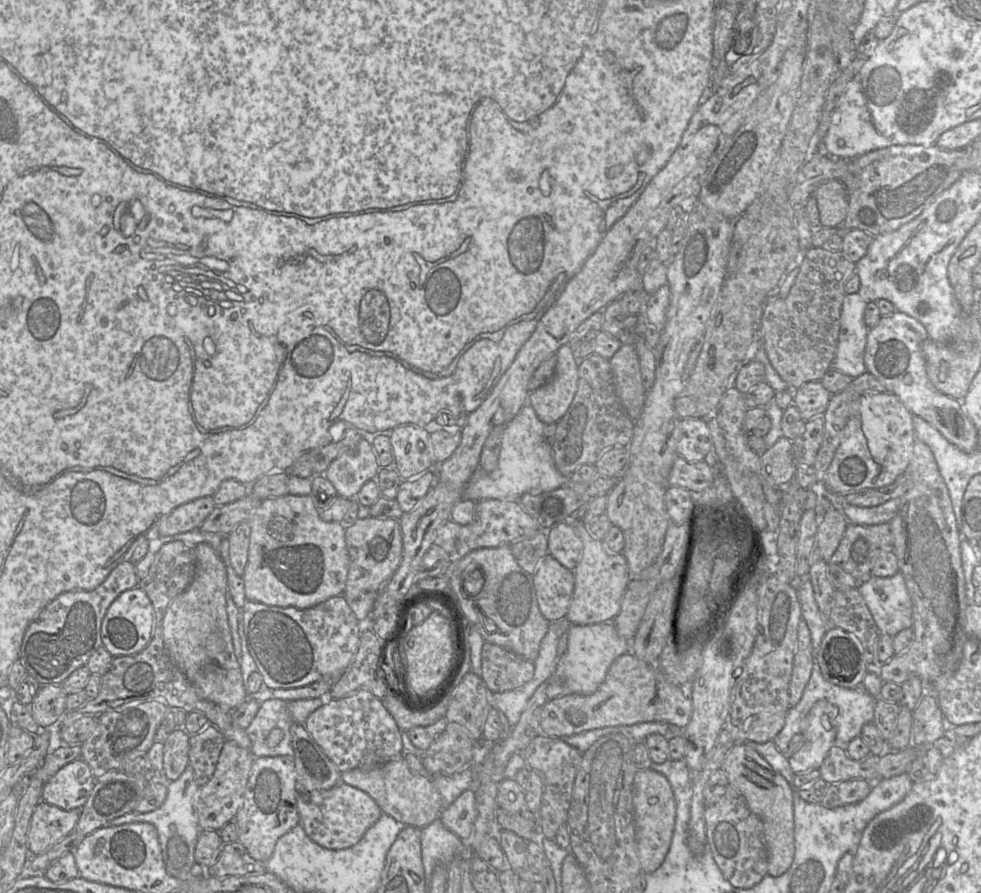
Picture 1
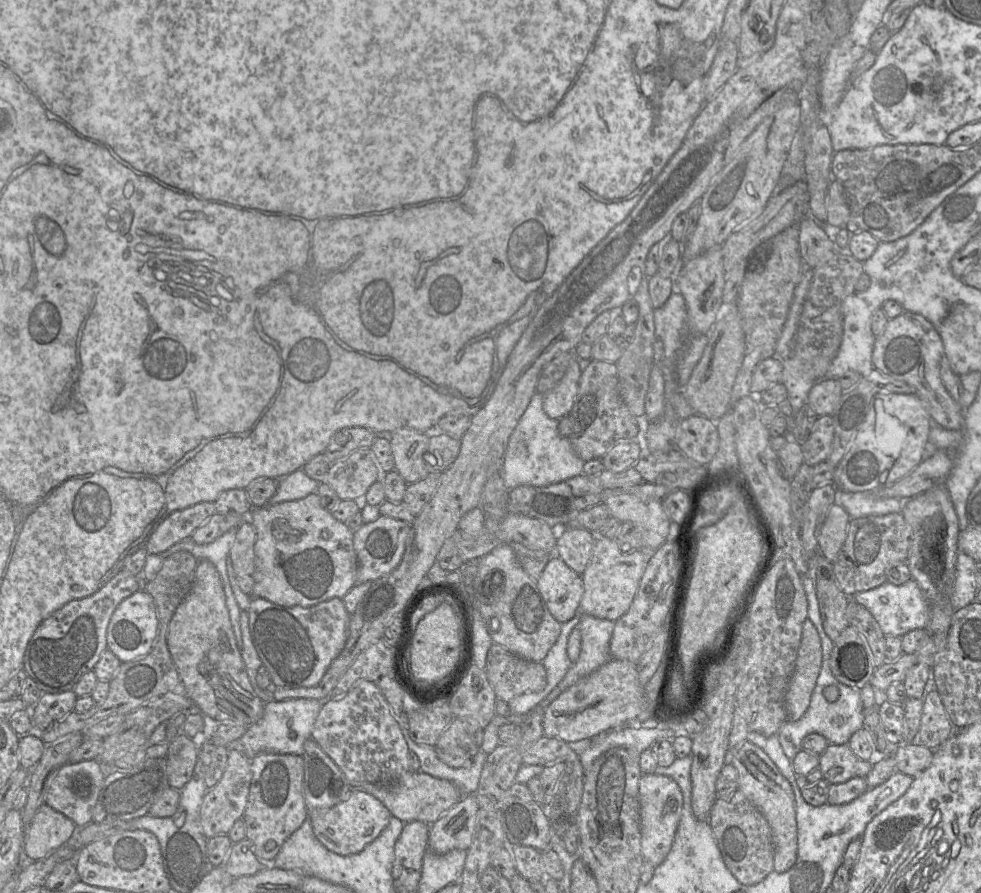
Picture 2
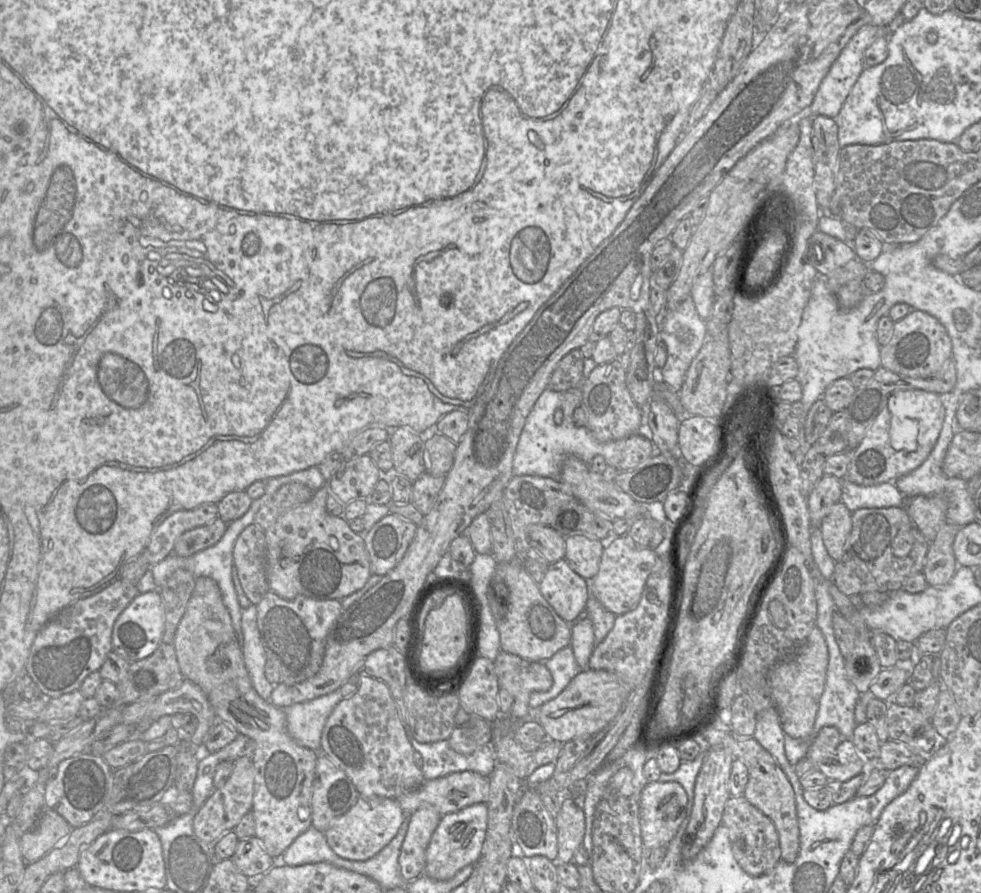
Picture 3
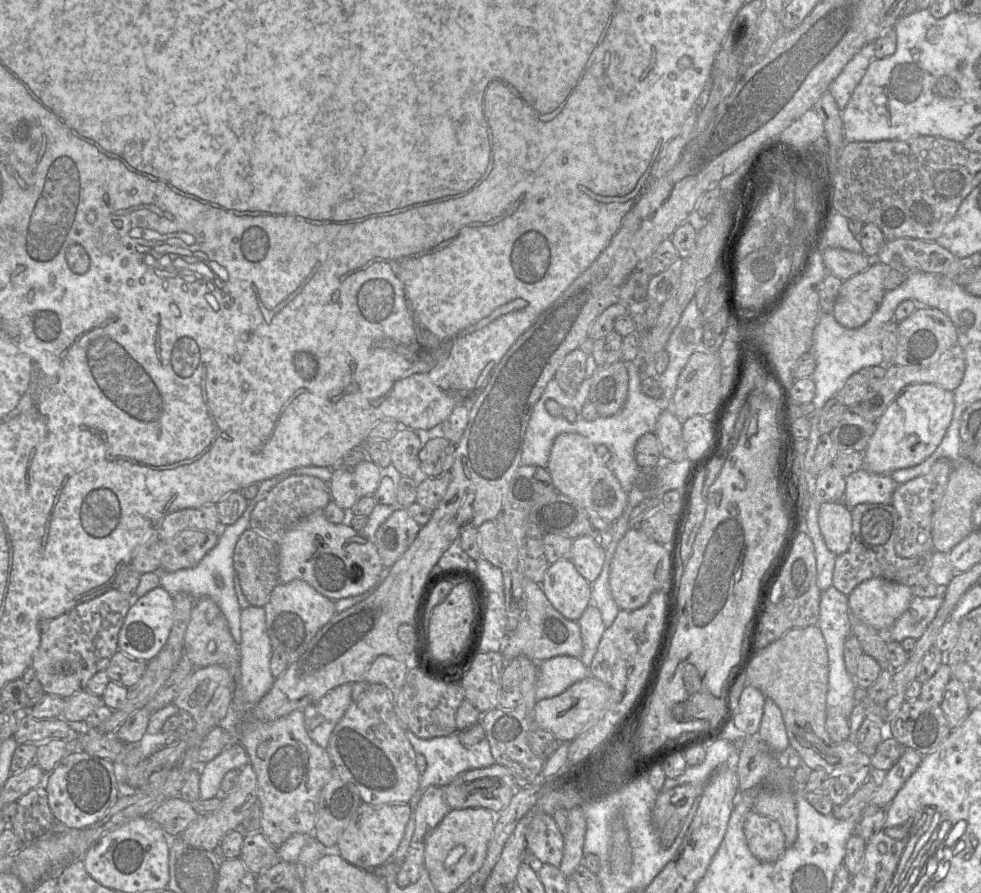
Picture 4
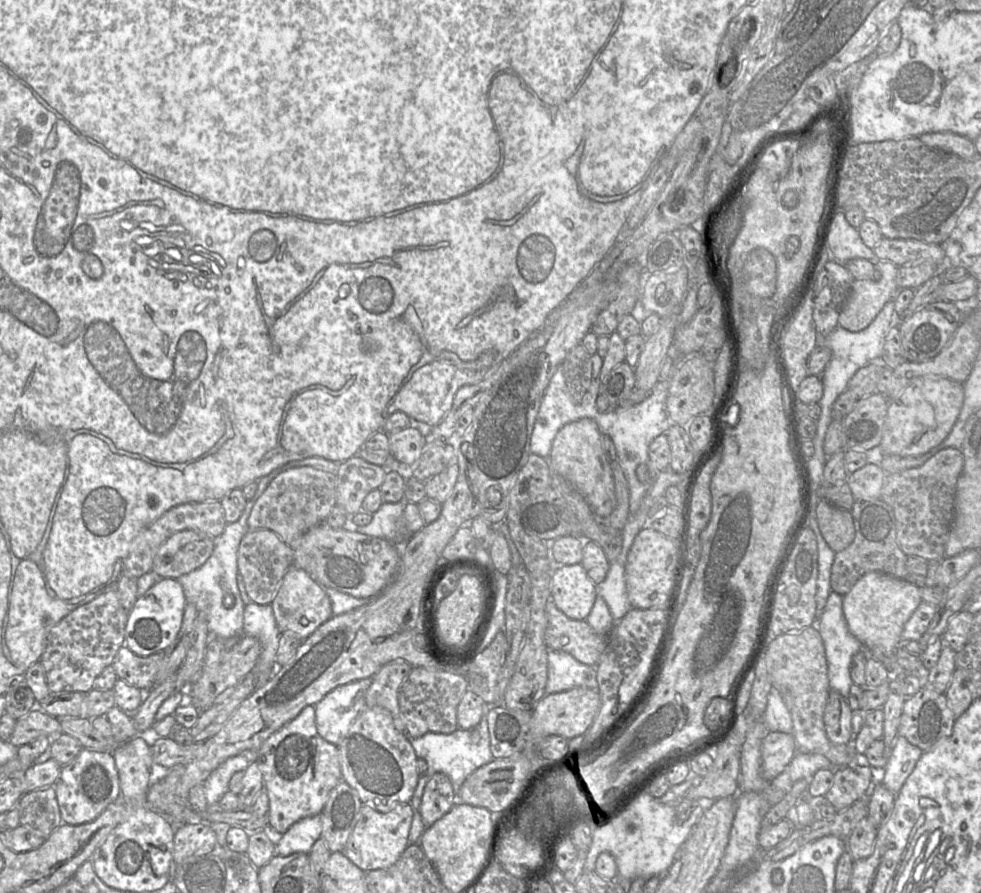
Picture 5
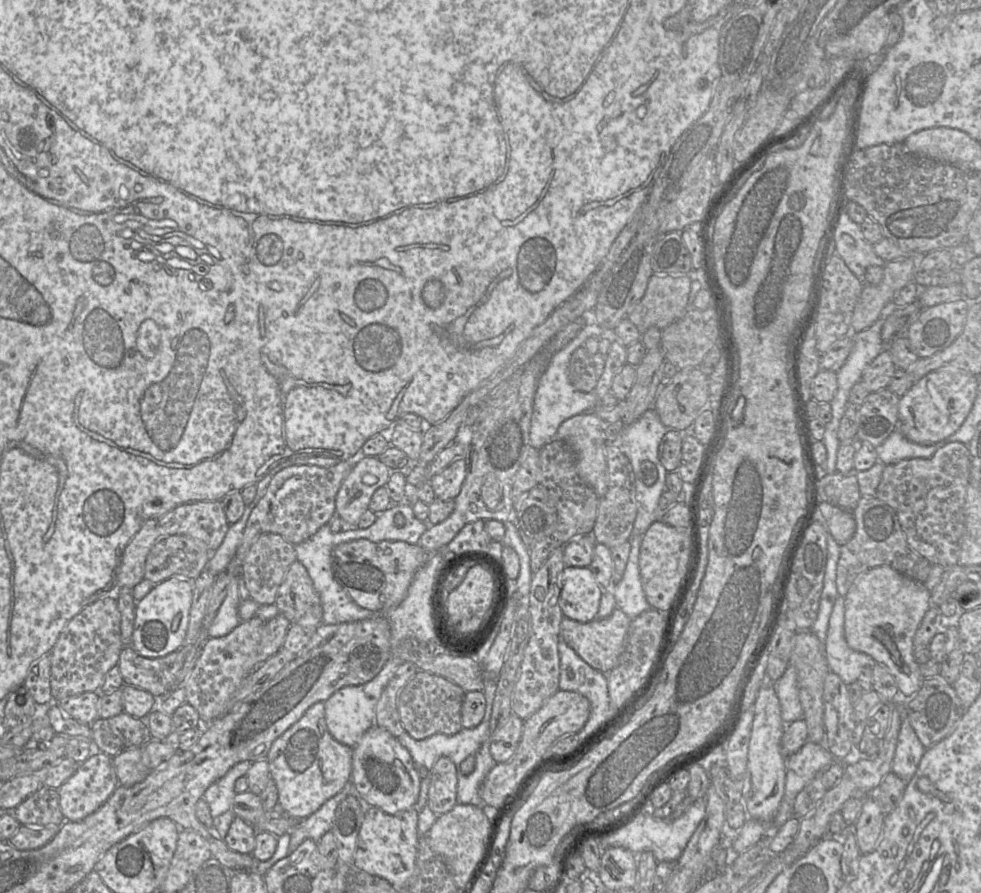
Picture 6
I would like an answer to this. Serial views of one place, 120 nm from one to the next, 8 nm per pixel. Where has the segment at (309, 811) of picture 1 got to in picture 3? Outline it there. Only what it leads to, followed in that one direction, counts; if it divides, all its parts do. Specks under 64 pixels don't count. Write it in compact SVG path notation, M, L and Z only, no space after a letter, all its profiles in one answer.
M382 796L361 797L324 832L330 848L341 858L365 861L379 853L397 834L405 812L396 799Z

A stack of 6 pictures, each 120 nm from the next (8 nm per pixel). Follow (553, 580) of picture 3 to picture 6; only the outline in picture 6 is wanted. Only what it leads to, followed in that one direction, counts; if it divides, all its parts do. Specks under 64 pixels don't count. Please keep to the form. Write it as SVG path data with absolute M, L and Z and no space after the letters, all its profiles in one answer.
M565 566L559 575L559 588L559 605L565 617L580 623L597 617L603 588L589 566Z

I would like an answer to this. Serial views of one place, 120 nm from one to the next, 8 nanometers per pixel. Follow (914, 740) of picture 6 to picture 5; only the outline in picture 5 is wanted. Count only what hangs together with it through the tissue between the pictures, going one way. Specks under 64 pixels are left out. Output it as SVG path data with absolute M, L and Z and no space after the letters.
M897 736L885 768L882 771L881 784L894 790L897 795L906 780L914 771L923 751L911 744L905 737Z

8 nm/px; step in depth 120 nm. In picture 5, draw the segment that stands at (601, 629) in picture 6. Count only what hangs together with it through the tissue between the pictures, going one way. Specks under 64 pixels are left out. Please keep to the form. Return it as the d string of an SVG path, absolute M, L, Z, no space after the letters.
M550 599L546 605L545 644L549 650L571 654L581 663L596 666L607 643L608 635L600 635L586 620L567 617Z

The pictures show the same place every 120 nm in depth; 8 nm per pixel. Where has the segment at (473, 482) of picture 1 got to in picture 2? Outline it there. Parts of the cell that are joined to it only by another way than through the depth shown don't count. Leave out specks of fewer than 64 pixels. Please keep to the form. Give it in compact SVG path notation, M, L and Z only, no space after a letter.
M535 393L530 400L528 407L520 418L514 431L509 437L507 448L502 461L502 471L504 484L508 490L517 486L549 486L561 481L568 480L583 473L585 461L582 460L573 450L569 437L563 437L558 431L557 419L552 419L543 409L543 395L545 393Z

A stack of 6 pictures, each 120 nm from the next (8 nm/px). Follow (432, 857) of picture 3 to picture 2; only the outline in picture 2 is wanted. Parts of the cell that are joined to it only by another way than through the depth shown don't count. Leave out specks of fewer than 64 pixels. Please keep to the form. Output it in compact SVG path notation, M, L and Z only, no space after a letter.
M467 795L430 825L428 849L445 854L452 850L468 850L472 845L477 824L478 802L475 795Z

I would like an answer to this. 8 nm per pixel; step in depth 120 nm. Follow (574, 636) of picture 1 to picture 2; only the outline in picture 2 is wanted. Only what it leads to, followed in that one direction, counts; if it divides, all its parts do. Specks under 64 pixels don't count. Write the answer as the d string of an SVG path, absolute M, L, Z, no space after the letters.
M586 613L580 614L579 623L575 627L579 628L581 634L579 658L572 663L564 678L538 706L546 708L567 688L611 658L609 647L614 626L615 621L597 618Z

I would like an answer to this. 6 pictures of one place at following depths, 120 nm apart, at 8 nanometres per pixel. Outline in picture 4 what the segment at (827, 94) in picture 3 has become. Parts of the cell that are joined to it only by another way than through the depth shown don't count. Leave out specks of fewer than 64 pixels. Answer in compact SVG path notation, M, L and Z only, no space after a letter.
M874 43L864 45L830 84L828 91L834 97L841 111L849 102L854 89L864 76L870 62L874 59L874 54Z

